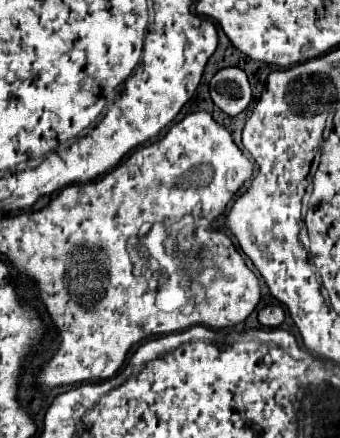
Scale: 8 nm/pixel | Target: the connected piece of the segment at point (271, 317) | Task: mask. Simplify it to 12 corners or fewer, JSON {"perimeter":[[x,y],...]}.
{"perimeter":[[268,305],[258,311],[264,327],[278,327],[284,321],[284,309]]}

